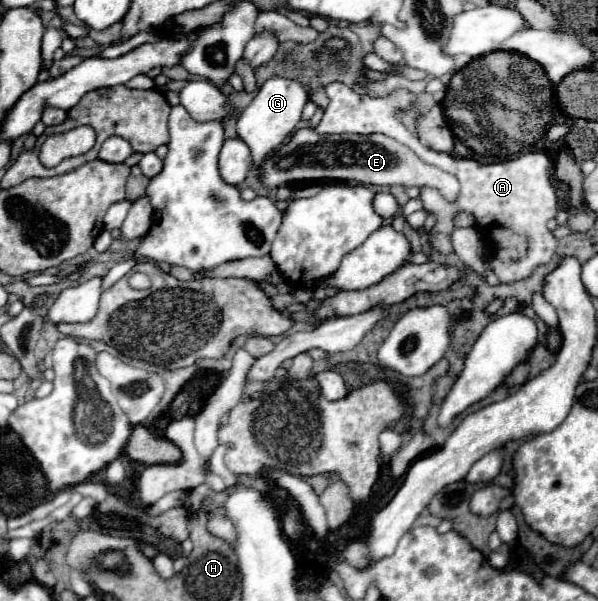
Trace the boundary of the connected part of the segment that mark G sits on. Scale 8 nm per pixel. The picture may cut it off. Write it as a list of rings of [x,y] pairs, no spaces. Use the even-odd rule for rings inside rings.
[[[272,76],[258,88],[252,104],[240,112],[238,124],[236,124],[238,136],[248,144],[248,148],[252,152],[254,166],[260,166],[272,150],[282,146],[282,142],[288,138],[288,134],[302,120],[302,110],[308,100],[310,98],[300,82],[282,78],[282,76]]]

